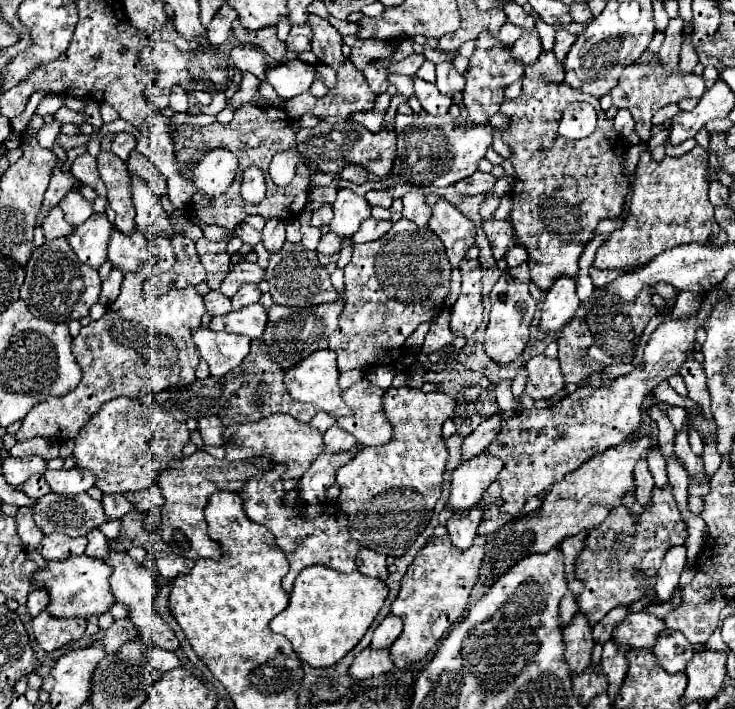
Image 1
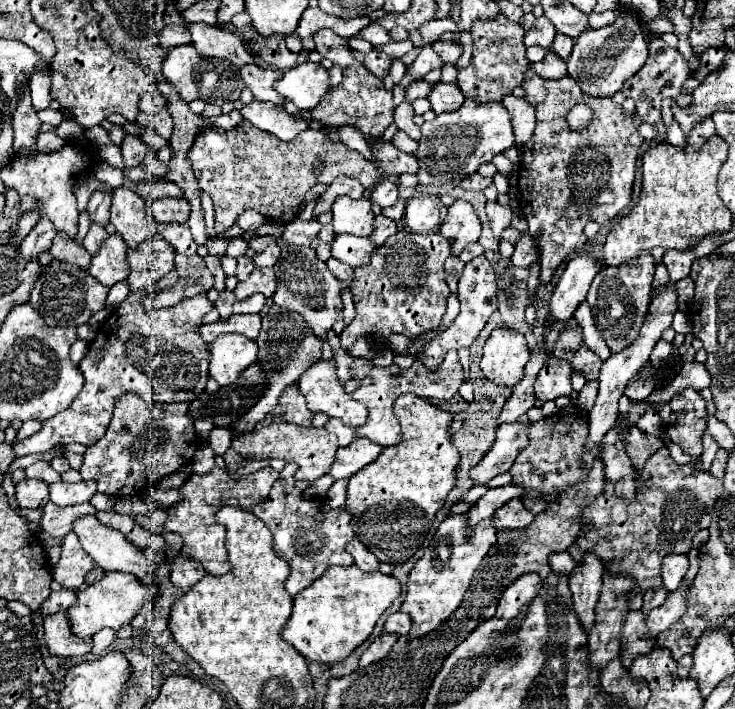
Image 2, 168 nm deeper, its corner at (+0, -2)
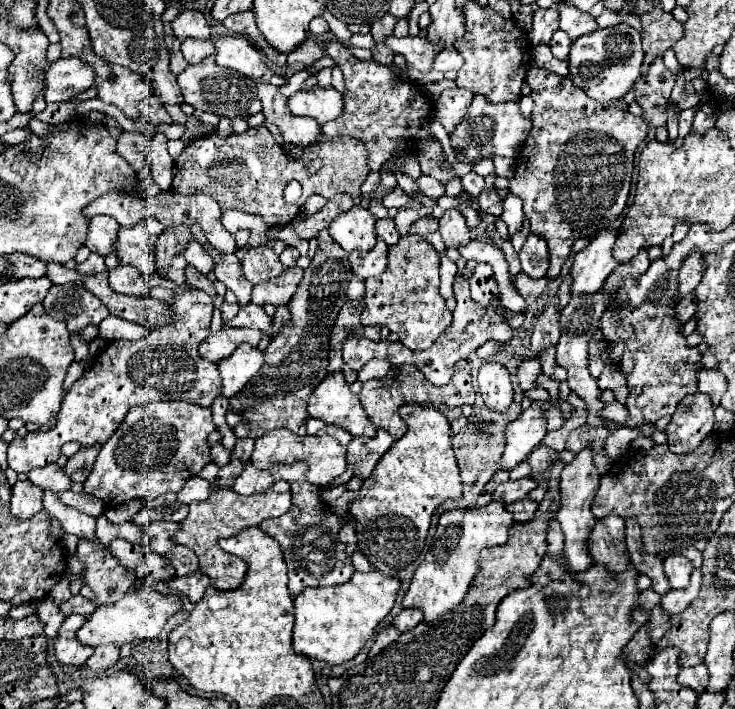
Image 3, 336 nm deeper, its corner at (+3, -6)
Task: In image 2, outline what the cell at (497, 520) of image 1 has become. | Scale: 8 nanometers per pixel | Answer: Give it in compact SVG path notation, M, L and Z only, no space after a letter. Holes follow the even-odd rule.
M514 498L508 504L504 504L494 514L492 520L494 520L496 528L524 528L534 520L534 514L530 510L526 510L526 506L522 504L520 498Z

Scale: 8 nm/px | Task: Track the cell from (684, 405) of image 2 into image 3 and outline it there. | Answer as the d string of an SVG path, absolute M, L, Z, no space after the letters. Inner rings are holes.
M695 392L677 404L671 422L665 428L667 446L675 454L693 452L713 430L713 404L709 396Z

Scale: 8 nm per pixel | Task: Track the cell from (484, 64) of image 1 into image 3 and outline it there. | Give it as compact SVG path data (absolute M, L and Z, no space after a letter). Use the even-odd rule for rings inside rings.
M475 2L465 4L465 36L455 42L465 64L457 74L457 86L487 96L489 102L517 102L525 82L525 70L531 64L531 46L527 34L513 20L501 18L495 10L481 8Z

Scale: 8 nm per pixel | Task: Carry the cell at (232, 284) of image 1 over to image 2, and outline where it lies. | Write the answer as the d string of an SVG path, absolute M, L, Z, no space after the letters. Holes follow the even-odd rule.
M256 268L256 270L250 274L250 278L244 280L244 282L240 282L240 284L236 286L236 290L234 290L234 294L236 294L238 300L246 300L246 298L250 298L250 296L256 294L256 292L264 294L266 298L270 298L270 296L276 292L274 268L262 268L262 270Z

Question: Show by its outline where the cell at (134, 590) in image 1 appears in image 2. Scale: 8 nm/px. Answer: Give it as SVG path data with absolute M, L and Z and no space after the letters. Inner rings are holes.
M80 516L74 522L74 532L78 534L84 550L94 558L94 562L104 572L128 572L136 574L138 580L146 580L150 564L146 556L132 548L132 544L112 528L104 528L96 516Z

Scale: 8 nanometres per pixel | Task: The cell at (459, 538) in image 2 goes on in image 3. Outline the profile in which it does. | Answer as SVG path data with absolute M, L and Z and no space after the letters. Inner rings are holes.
M493 500L477 510L451 510L443 512L433 536L433 544L425 552L425 560L415 570L409 590L403 598L403 608L417 608L423 612L423 622L433 624L441 614L457 608L465 598L473 576L477 572L475 558L483 548L493 548L507 542L507 530L513 516L505 510L501 500Z

